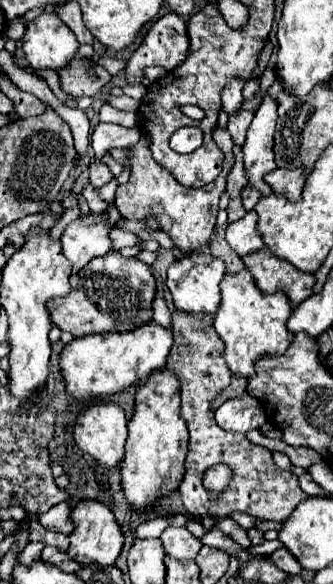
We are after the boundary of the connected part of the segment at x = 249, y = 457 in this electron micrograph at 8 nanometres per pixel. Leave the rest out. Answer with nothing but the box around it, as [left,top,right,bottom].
[167,310,307,522]

